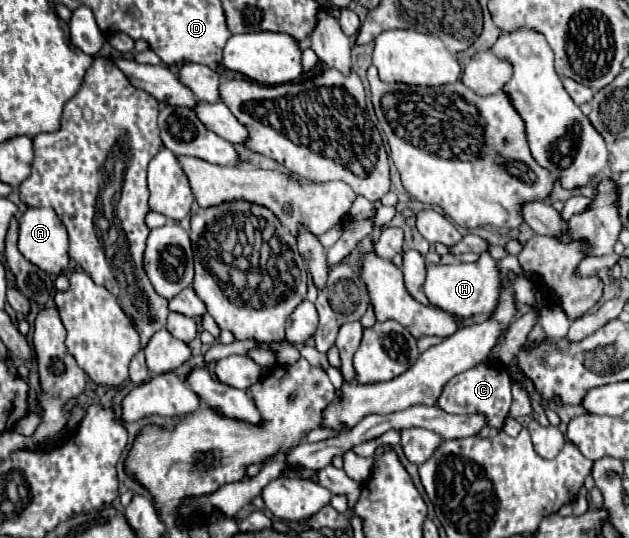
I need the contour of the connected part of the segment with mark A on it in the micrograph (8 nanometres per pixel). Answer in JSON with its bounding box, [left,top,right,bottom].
[19,207,67,275]

